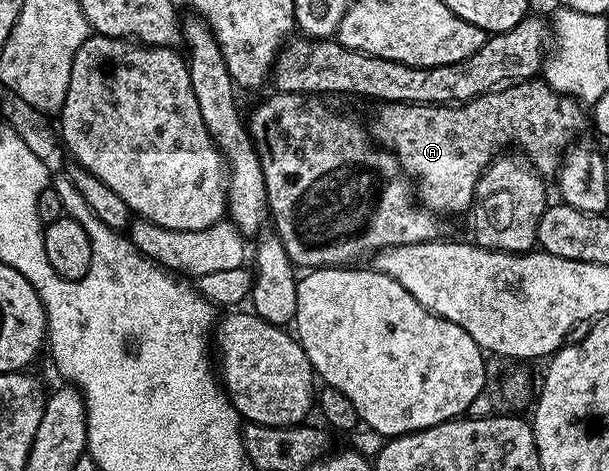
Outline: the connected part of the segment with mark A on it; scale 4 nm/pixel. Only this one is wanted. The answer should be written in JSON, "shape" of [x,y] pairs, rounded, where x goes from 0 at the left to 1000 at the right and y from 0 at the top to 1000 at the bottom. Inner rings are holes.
{"shape":[[[890,168],[854,172],[760,223],[629,219],[617,231],[612,282],[621,306],[647,325],[663,369],[678,386],[693,442],[716,456],[765,454],[793,361],[821,318],[844,310],[844,299],[887,369],[916,361],[931,299],[943,301],[957,263],[967,257],[952,217],[908,193]]]}

